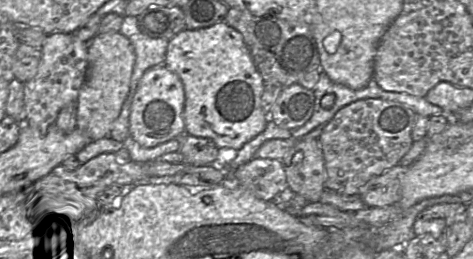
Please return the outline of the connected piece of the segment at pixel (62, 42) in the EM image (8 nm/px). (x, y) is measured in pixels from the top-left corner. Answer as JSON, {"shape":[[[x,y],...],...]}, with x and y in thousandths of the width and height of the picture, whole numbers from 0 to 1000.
{"shape":[[[118,124],[97,135],[85,193],[87,228],[78,286],[70,305],[51,320],[51,413],[55,429],[51,479],[95,506],[116,475],[129,421],[148,398],[159,398],[165,378],[186,266],[186,166],[167,154],[154,127]]]}

